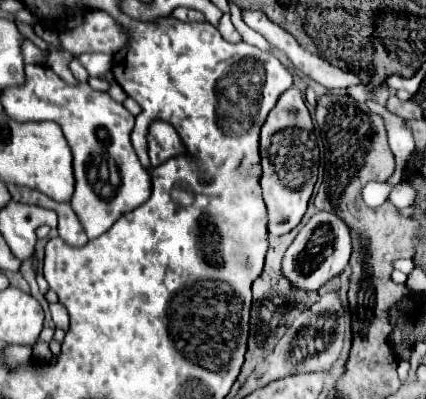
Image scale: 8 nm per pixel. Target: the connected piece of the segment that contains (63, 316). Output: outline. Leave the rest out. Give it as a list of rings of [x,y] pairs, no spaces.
[[[52,303],[50,305],[50,313],[52,313],[52,321],[56,323],[56,327],[60,327],[62,331],[68,331],[69,314],[64,305],[60,303]]]

